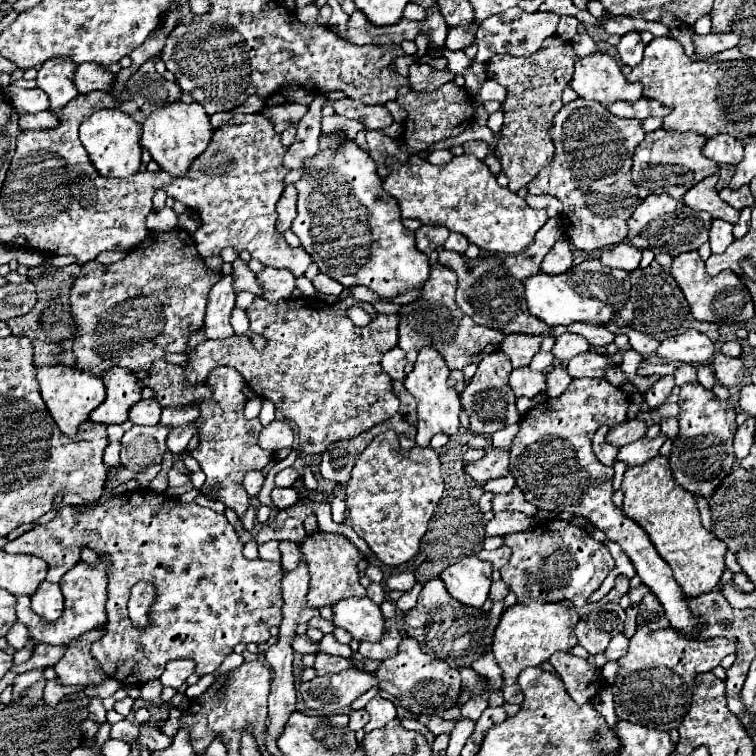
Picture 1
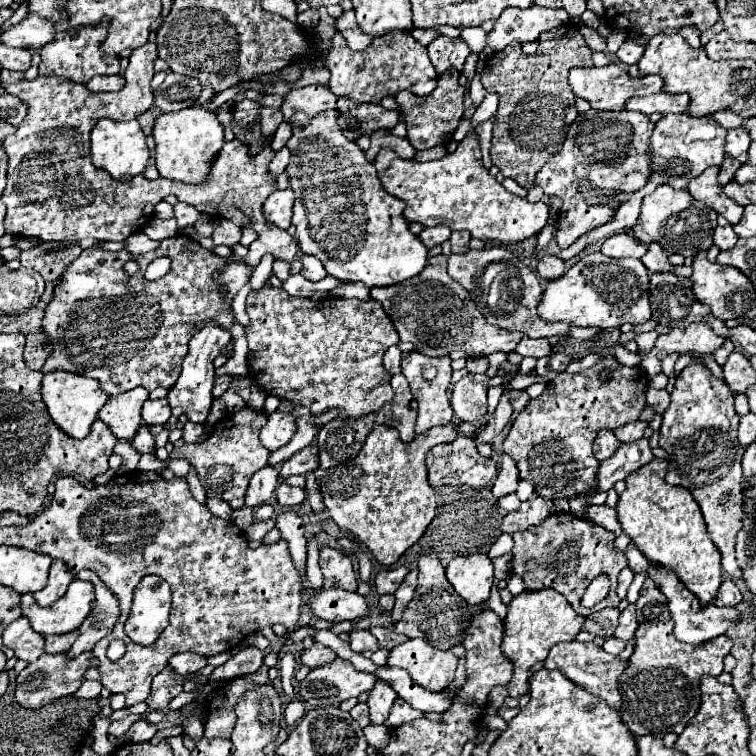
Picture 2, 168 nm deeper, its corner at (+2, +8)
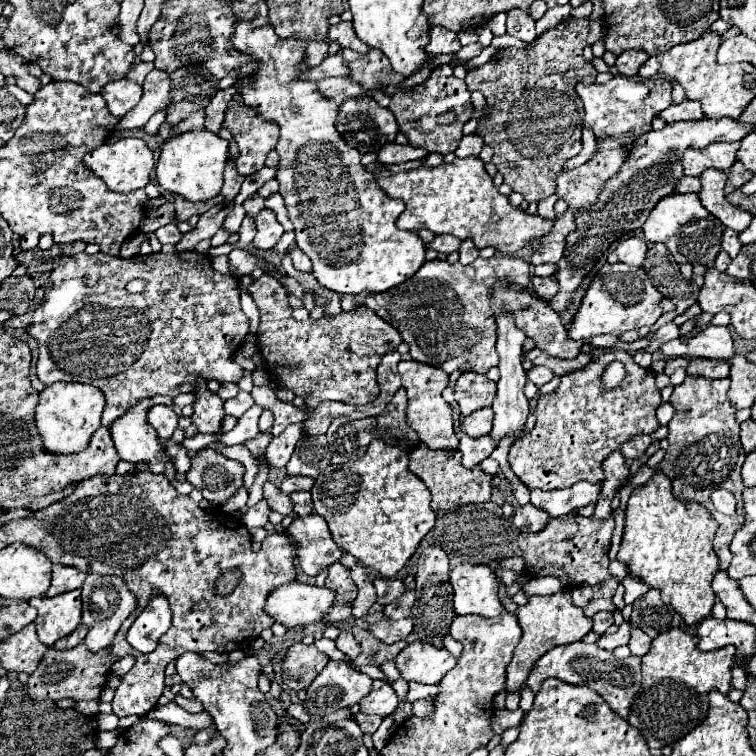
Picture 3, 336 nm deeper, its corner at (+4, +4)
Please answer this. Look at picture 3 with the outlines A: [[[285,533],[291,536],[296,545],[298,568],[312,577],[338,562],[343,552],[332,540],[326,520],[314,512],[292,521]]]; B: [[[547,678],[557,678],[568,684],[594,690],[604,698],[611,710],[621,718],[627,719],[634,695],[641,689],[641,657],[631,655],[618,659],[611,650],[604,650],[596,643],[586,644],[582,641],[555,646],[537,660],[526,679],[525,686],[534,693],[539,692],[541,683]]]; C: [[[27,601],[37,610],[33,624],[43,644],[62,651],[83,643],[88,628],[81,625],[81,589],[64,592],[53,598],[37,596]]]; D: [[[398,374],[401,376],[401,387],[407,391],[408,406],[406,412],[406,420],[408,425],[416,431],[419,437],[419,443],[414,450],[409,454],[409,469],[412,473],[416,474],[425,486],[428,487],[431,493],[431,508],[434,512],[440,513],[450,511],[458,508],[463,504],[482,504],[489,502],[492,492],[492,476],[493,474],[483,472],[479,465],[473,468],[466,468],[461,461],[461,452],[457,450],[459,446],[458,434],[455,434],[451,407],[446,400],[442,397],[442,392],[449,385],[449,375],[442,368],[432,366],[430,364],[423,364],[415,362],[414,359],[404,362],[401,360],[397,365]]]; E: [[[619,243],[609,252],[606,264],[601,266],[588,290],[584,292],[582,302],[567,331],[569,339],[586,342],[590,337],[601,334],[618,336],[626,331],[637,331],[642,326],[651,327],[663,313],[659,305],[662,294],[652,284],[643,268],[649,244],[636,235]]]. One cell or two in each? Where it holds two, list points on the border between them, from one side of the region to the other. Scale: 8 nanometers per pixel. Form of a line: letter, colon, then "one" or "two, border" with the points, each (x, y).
A: one
B: one
C: two, border (80, 625), (65, 636), (50, 646)
D: two, border (419, 443), (423, 442), (433, 448), (456, 449)
E: two, border (607, 262), (623, 261), (630, 265), (642, 267)

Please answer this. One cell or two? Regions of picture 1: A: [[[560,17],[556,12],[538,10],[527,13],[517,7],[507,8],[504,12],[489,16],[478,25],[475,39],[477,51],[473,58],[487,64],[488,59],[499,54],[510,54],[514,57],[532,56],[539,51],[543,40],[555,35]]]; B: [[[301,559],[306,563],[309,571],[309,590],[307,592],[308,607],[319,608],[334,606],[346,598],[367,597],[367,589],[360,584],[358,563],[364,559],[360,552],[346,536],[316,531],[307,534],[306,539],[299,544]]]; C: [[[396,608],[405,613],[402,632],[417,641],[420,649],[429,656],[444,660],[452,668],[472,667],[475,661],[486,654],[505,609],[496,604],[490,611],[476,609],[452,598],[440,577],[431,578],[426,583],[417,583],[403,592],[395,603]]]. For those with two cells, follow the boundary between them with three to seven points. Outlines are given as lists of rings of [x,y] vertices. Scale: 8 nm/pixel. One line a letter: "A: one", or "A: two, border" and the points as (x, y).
A: one
B: one
C: two, border (423, 584), (417, 596), (415, 606), (405, 613)

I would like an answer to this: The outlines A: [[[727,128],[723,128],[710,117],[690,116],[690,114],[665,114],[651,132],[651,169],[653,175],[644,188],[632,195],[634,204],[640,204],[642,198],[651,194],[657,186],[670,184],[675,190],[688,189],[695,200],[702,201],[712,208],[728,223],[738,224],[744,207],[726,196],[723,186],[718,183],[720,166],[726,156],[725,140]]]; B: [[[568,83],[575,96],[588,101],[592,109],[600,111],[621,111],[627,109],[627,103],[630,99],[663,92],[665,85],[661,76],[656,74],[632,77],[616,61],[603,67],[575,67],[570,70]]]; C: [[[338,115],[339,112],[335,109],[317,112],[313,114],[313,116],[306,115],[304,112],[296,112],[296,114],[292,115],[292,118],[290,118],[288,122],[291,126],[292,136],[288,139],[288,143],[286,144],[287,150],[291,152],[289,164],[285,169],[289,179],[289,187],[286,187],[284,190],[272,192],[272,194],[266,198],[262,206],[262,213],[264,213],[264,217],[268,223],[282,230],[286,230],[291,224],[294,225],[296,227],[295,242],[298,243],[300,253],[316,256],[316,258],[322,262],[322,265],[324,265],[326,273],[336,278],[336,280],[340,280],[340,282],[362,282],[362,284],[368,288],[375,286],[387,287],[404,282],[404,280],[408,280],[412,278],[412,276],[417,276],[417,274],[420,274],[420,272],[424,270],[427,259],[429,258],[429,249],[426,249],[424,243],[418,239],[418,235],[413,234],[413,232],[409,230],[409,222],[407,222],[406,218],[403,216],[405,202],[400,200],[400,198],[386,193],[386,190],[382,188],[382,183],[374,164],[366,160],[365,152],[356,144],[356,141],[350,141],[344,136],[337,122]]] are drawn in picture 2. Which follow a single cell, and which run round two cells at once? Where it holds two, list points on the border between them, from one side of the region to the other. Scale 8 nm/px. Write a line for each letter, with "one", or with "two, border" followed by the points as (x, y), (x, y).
A: two, border (719, 167), (717, 165), (706, 167), (687, 184), (687, 188)
B: one
C: two, border (289, 186), (294, 196), (291, 206), (291, 223)

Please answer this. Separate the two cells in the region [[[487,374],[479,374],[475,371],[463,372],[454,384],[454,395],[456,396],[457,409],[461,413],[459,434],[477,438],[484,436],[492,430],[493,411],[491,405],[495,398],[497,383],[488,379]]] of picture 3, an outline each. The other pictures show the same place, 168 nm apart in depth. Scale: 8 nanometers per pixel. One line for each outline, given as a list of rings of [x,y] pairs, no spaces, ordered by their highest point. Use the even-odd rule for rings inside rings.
[[[475,371],[463,372],[456,380],[453,390],[461,417],[493,404],[497,383],[486,375]]]
[[[492,407],[480,408],[471,412],[469,416],[461,417],[459,434],[477,438],[484,436],[492,430],[493,411]]]

